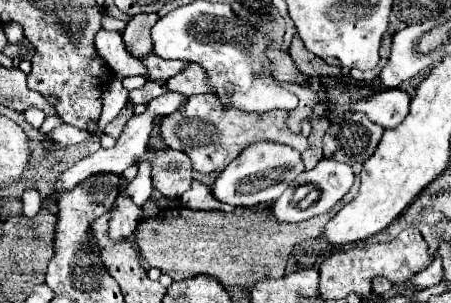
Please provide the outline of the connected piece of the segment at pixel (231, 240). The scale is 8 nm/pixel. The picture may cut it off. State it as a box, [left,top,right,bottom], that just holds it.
[135,207,339,287]

